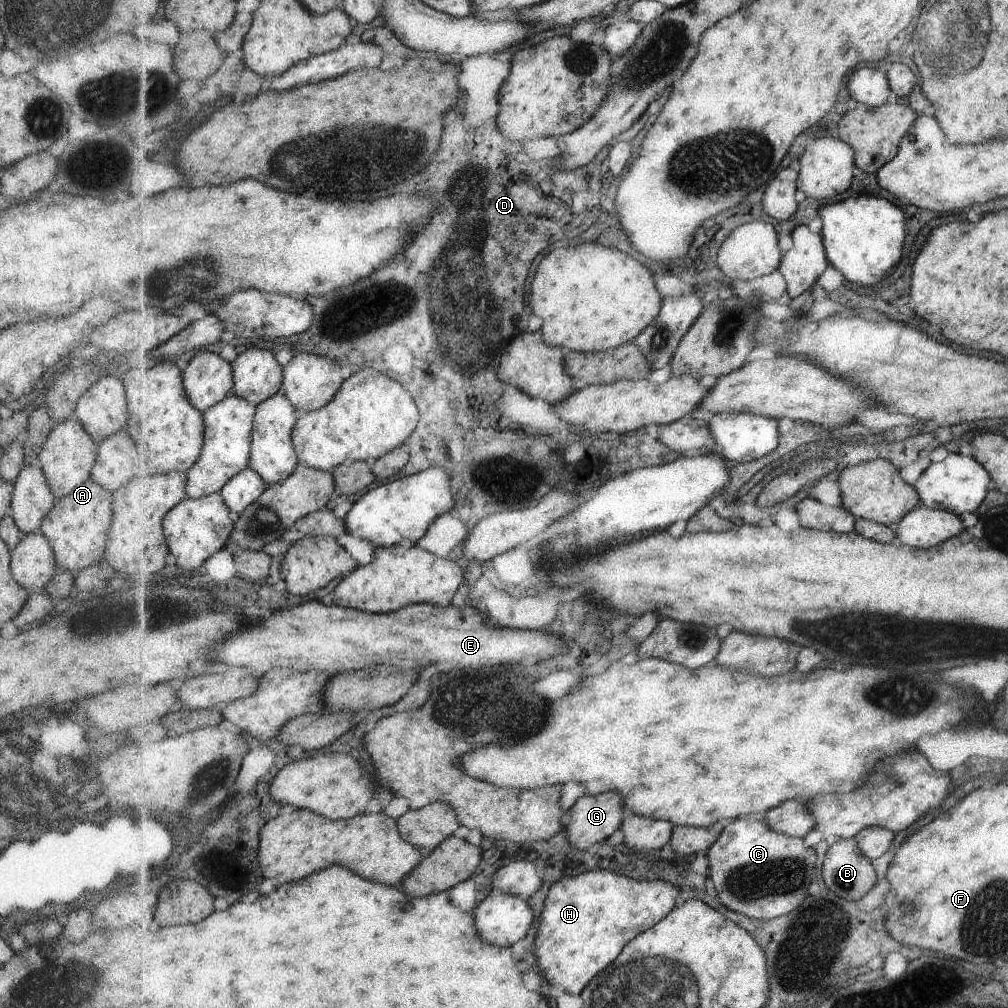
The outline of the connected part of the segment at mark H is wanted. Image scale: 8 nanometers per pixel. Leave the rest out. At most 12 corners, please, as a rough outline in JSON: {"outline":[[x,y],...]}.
{"outline":[[605,869],[551,886],[534,956],[580,995],[679,888]]}

